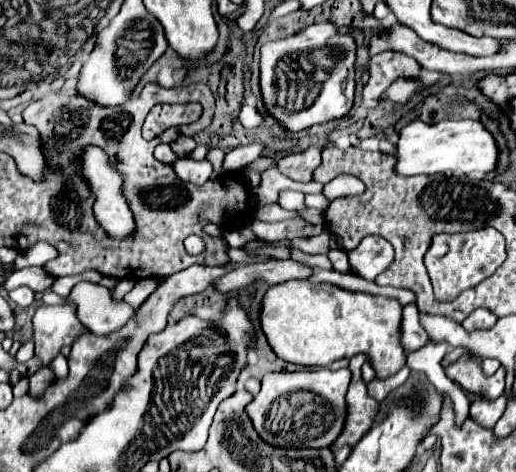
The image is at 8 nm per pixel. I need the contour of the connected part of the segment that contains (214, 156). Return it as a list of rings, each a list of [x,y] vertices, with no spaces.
[[[215,147],[209,149],[209,153],[207,153],[207,161],[211,161],[213,167],[215,167],[215,175],[211,175],[211,179],[217,179],[217,177],[223,175],[223,169],[221,169],[223,157],[225,157],[225,153],[223,153],[221,149],[215,149]]]

